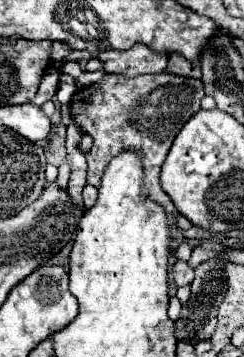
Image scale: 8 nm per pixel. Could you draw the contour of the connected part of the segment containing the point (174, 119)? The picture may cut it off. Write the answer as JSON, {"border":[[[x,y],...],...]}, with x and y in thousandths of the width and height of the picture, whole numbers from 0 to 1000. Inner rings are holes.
{"border":[[[697,202],[664,207],[574,207],[549,218],[443,207],[410,230],[352,241],[295,275],[295,331],[303,342],[385,387],[385,409],[361,443],[361,515],[410,515],[418,482],[459,437],[492,420],[557,409],[590,448],[590,538],[664,571],[689,605],[730,605],[713,566],[656,521],[656,465],[762,336],[820,308],[820,280],[836,269],[836,235],[803,218],[754,218]]]}

